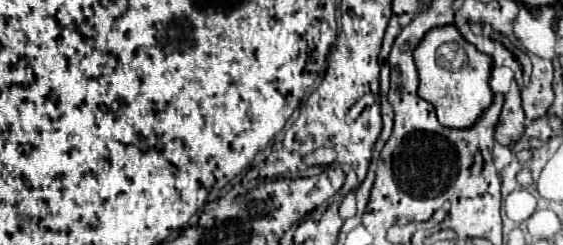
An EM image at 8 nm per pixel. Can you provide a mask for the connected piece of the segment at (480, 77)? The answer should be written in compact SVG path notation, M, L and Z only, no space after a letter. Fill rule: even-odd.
M443 25L437 29L431 29L425 33L425 37L421 39L421 43L417 45L417 49L413 51L415 57L415 65L419 71L419 97L423 97L425 101L433 103L437 109L437 117L439 123L443 127L451 127L451 129L467 129L471 127L481 113L491 105L493 101L493 91L489 87L489 77L491 77L491 59L489 55L477 51L475 45L471 45L469 41L465 41L461 37L461 33L457 31L455 25ZM445 41L457 41L465 47L467 51L467 65L461 67L459 71L447 71L443 67L437 65L435 61L435 49L445 43Z

